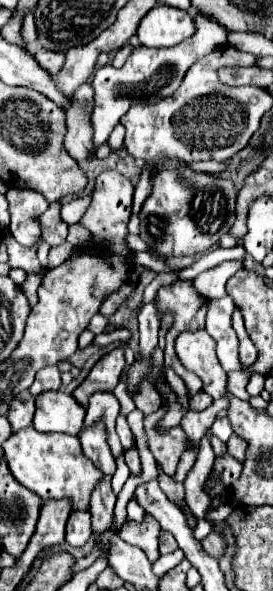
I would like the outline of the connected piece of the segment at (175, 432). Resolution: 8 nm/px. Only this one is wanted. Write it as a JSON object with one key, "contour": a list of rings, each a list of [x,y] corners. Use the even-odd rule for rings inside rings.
{"contour":[[[160,408],[154,414],[144,416],[144,432],[148,436],[148,448],[154,454],[156,462],[160,464],[160,468],[164,470],[164,474],[174,476],[178,460],[182,456],[182,452],[186,450],[186,432],[182,430],[182,426],[176,426],[172,430],[168,430],[164,436],[160,436],[154,426],[156,422],[166,414],[168,408]]]}

